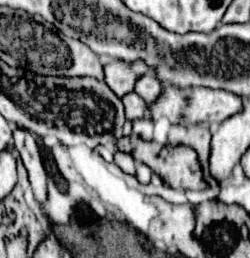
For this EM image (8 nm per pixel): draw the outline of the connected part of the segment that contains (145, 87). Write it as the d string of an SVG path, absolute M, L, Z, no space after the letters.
M148 72L148 74L142 74L142 76L136 80L136 84L134 84L134 92L136 92L138 96L142 96L146 102L154 102L154 100L158 98L160 90L162 90L162 84L156 82L154 76L150 78L150 72Z

